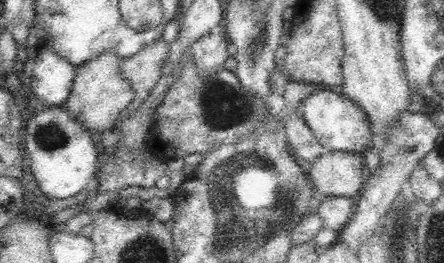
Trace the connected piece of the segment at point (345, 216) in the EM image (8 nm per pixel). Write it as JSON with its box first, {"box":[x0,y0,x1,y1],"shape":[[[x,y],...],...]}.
{"box":[317,196,355,232],"shape":[[[323,196],[317,208],[324,228],[342,232],[354,214],[355,199],[346,196]]]}

